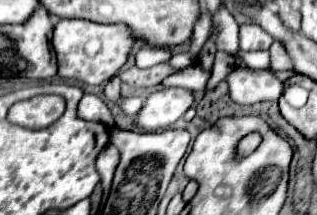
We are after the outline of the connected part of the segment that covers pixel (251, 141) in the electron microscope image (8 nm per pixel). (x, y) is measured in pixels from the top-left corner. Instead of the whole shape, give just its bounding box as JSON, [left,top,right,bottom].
[238,133,260,155]

